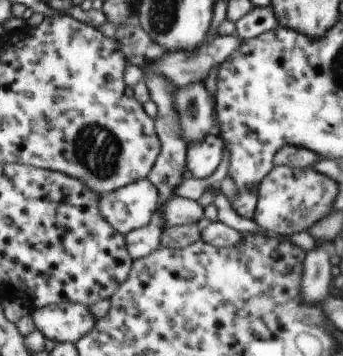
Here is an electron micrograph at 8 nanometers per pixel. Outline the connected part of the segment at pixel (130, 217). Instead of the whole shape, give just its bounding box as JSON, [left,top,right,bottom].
[102,177,161,235]

